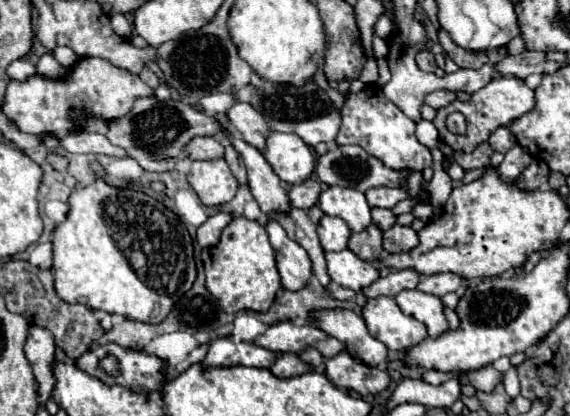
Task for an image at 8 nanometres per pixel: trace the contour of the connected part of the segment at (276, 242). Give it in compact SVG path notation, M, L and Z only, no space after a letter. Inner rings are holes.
M270 219L266 223L266 233L274 247L276 267L282 279L282 287L290 291L302 289L312 277L312 263L308 253L286 235L286 231L276 219Z

